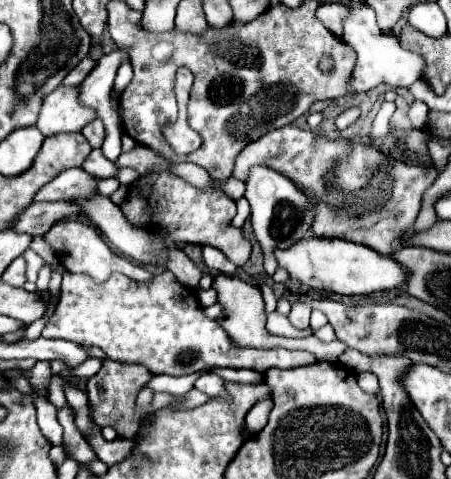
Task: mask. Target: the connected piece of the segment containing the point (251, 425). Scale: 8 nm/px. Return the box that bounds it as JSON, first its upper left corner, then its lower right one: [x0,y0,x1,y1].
[247,398,273,434]

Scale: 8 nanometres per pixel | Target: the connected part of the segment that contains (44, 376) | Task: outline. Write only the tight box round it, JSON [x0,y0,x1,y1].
[27,360,51,398]

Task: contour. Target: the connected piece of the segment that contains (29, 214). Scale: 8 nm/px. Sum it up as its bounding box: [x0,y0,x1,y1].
[11,200,79,236]

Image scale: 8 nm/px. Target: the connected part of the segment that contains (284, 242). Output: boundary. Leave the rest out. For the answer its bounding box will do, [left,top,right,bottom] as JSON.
[245,166,313,276]

